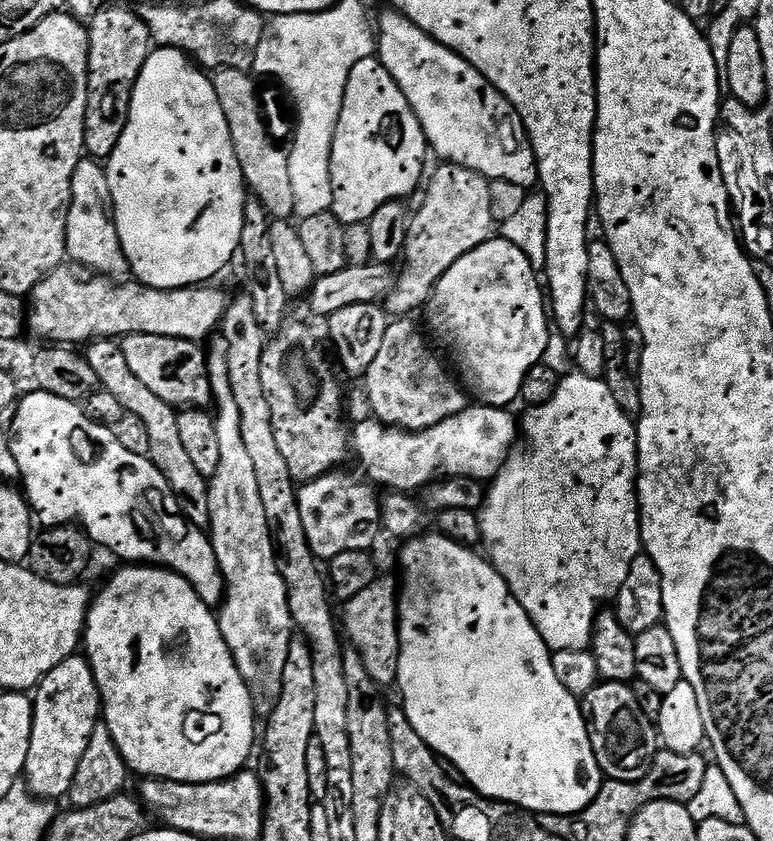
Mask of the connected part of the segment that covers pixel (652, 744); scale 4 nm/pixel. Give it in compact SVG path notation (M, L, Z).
M600 682L582 697L584 720L588 724L590 742L594 746L594 754L598 758L598 766L605 777L610 780L634 783L641 780L652 769L652 760L662 751L660 729L650 717L644 713L640 700L628 689L624 682Z

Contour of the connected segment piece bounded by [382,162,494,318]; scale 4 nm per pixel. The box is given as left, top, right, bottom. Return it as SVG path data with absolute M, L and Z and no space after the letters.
M444 162L439 166L441 168L433 176L431 173L427 177L420 209L411 213L402 257L404 269L399 269L396 285L382 301L384 311L392 318L408 318L416 314L412 312L419 308L421 311L442 274L446 274L446 270L450 270L458 258L470 254L470 250L482 246L494 236L494 221L490 214L490 181L482 174L457 164Z

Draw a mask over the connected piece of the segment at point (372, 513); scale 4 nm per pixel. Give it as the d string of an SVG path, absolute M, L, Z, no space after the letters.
M332 470L309 484L301 483L296 494L306 542L320 562L330 562L347 552L371 553L380 532L382 536L382 504L378 496L376 500L375 490L366 481L340 471L344 470Z

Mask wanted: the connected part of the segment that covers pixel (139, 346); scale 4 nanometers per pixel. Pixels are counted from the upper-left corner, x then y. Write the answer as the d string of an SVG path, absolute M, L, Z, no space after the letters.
M138 334L123 337L122 347L130 370L153 394L158 394L162 402L171 404L177 410L208 410L213 407L208 357L197 341L162 338L158 334Z

